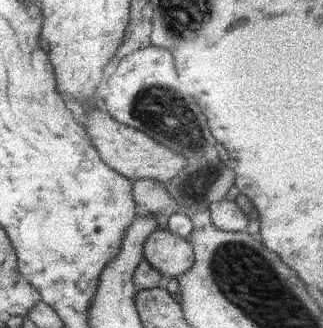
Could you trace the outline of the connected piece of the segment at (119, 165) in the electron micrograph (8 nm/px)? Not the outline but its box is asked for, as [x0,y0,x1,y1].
[82,108,190,182]

